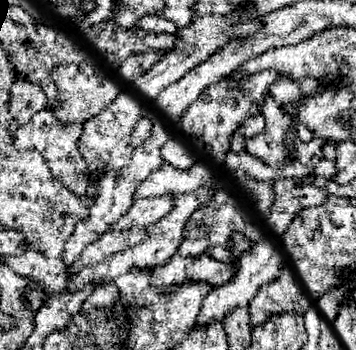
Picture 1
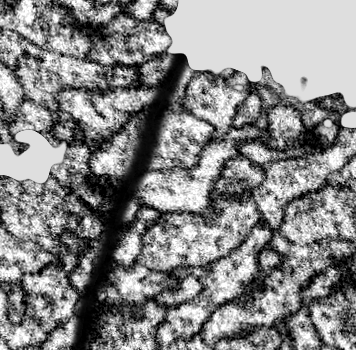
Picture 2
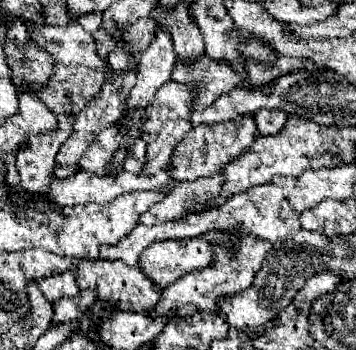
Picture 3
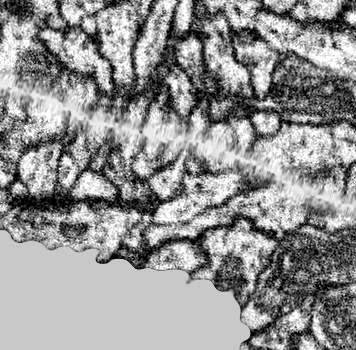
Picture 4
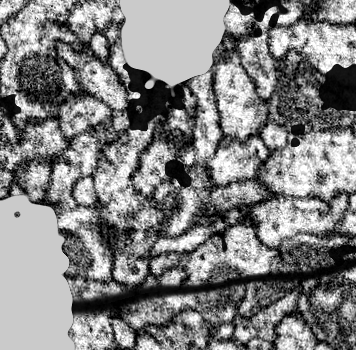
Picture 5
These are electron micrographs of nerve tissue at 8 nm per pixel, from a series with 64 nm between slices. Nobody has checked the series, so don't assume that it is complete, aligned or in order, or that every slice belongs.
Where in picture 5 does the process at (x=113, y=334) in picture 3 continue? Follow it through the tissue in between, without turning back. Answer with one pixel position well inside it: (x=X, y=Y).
(x=125, y=336)

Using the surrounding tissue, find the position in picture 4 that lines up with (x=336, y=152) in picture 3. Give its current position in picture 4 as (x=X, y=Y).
(x=330, y=150)

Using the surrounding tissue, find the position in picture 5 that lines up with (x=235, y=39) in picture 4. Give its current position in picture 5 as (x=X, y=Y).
(x=241, y=49)

